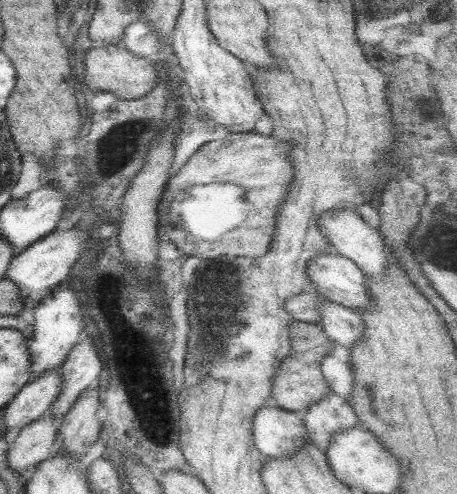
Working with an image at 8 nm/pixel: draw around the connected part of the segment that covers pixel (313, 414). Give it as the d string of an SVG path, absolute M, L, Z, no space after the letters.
M327 391L324 397L299 413L304 431L315 448L325 453L335 431L357 426L352 408L344 398Z

